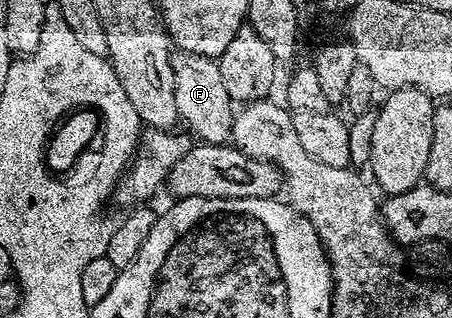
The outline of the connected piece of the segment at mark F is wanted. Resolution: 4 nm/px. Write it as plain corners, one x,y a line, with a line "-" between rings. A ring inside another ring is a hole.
175,51
172,55
172,70
176,74
176,108
179,121
191,128
189,131
203,144
230,144
230,131
234,125
235,105
220,75
220,66
213,56
200,56
195,52

